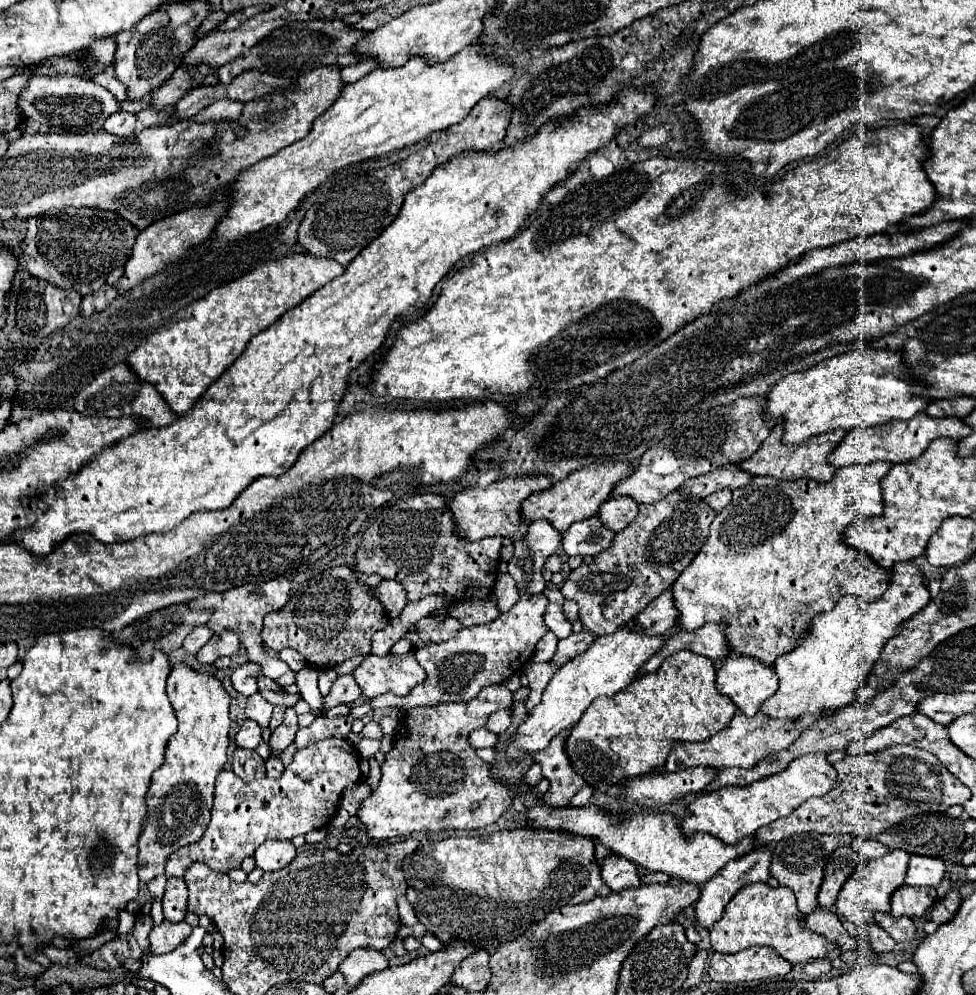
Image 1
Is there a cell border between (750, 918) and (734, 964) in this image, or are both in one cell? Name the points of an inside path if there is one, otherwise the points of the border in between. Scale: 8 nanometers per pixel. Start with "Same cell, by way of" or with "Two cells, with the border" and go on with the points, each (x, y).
Two cells, with the border (713, 952), (735, 954), (752, 946), (767, 946), (775, 949), (783, 959), (790, 961), (792, 964)

